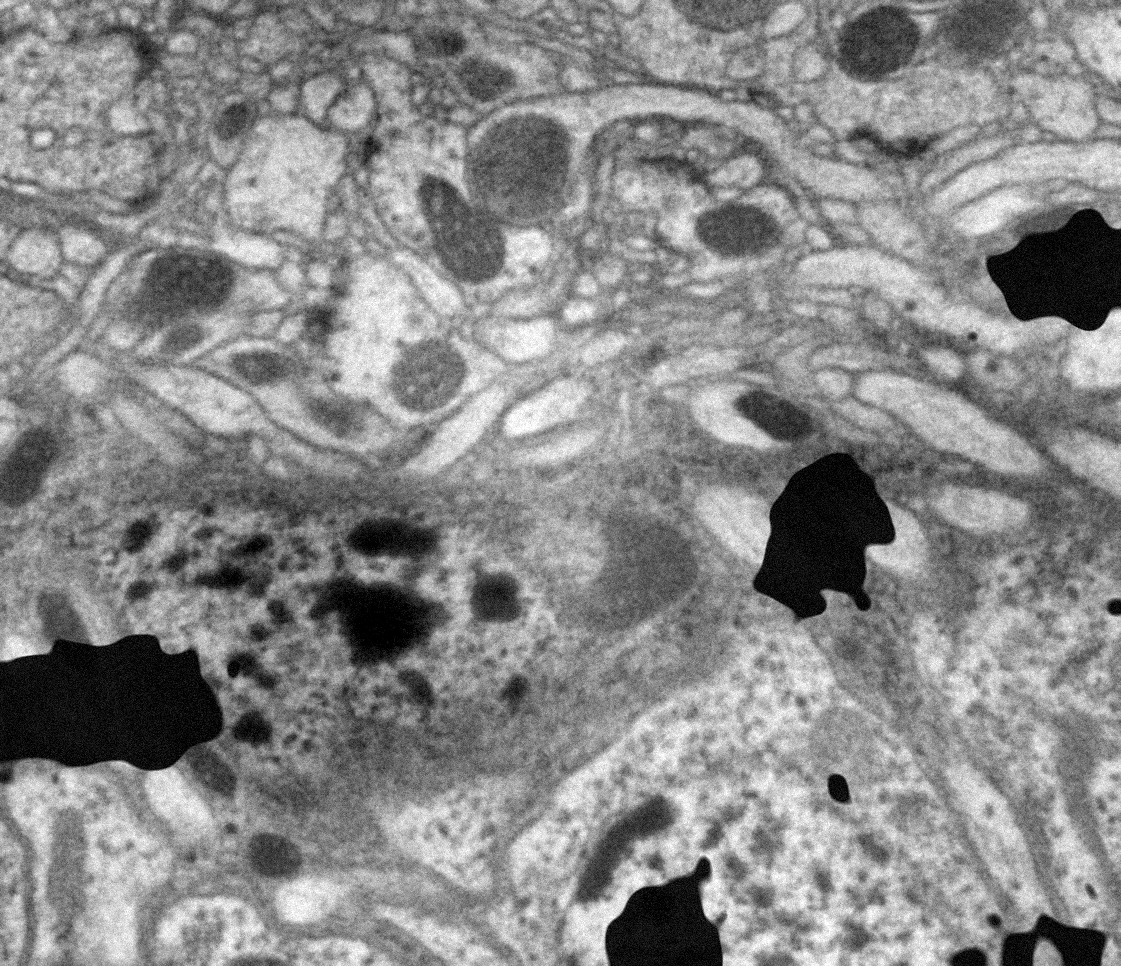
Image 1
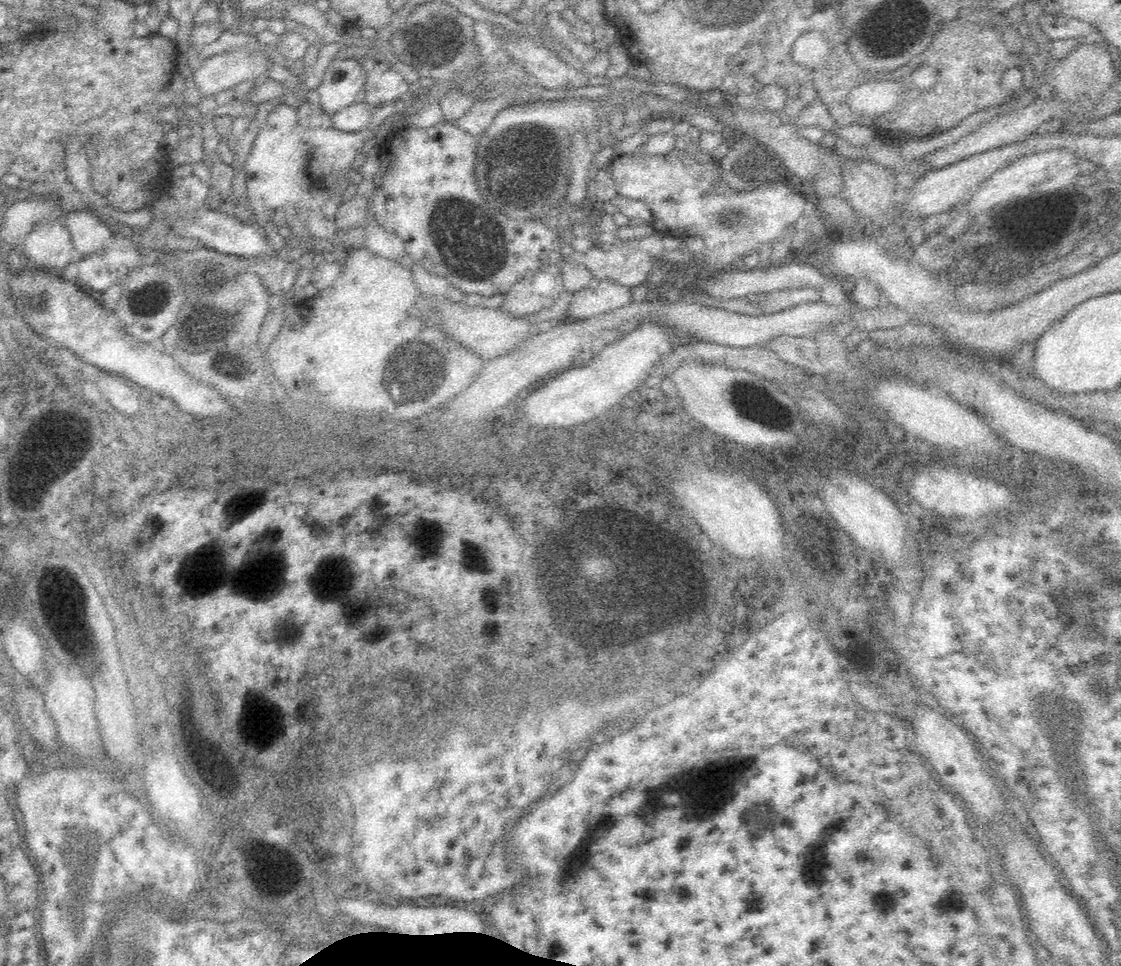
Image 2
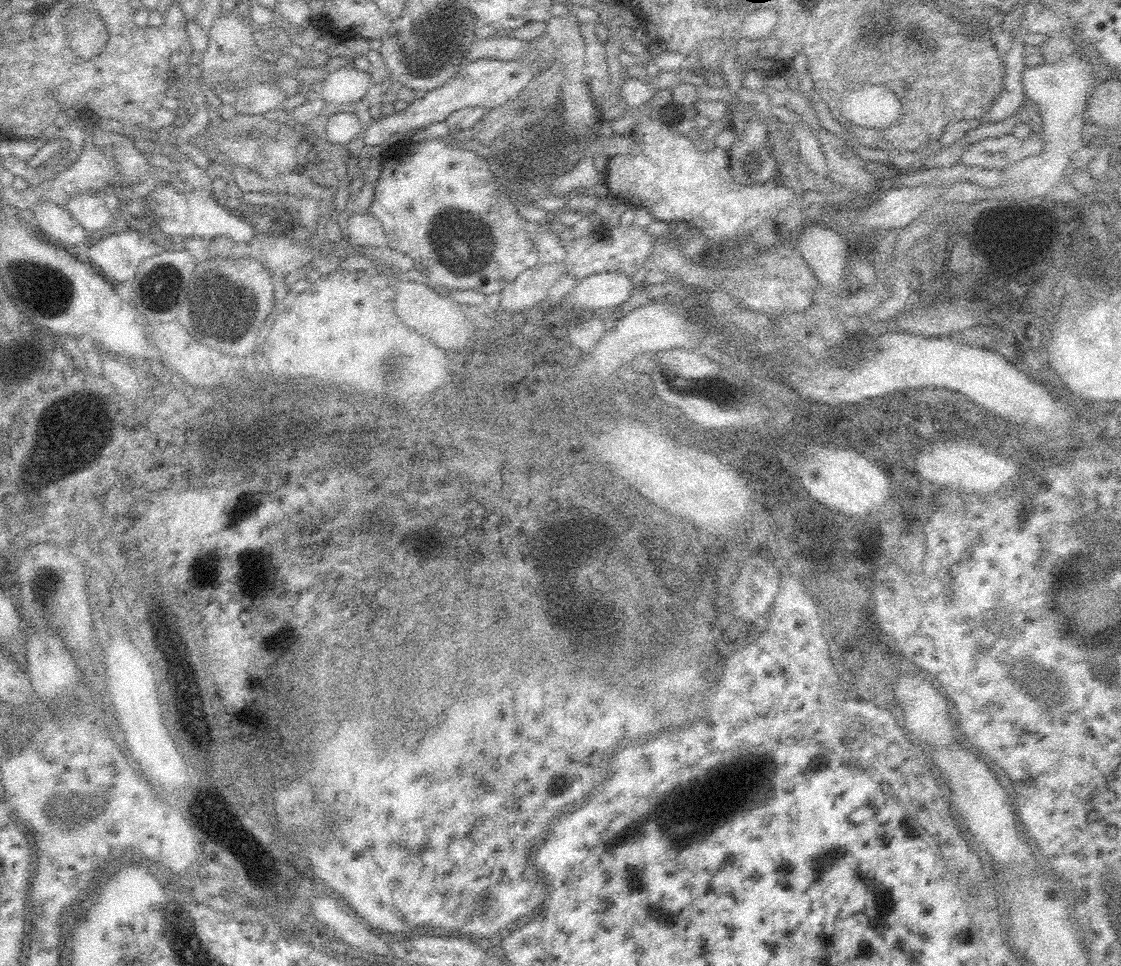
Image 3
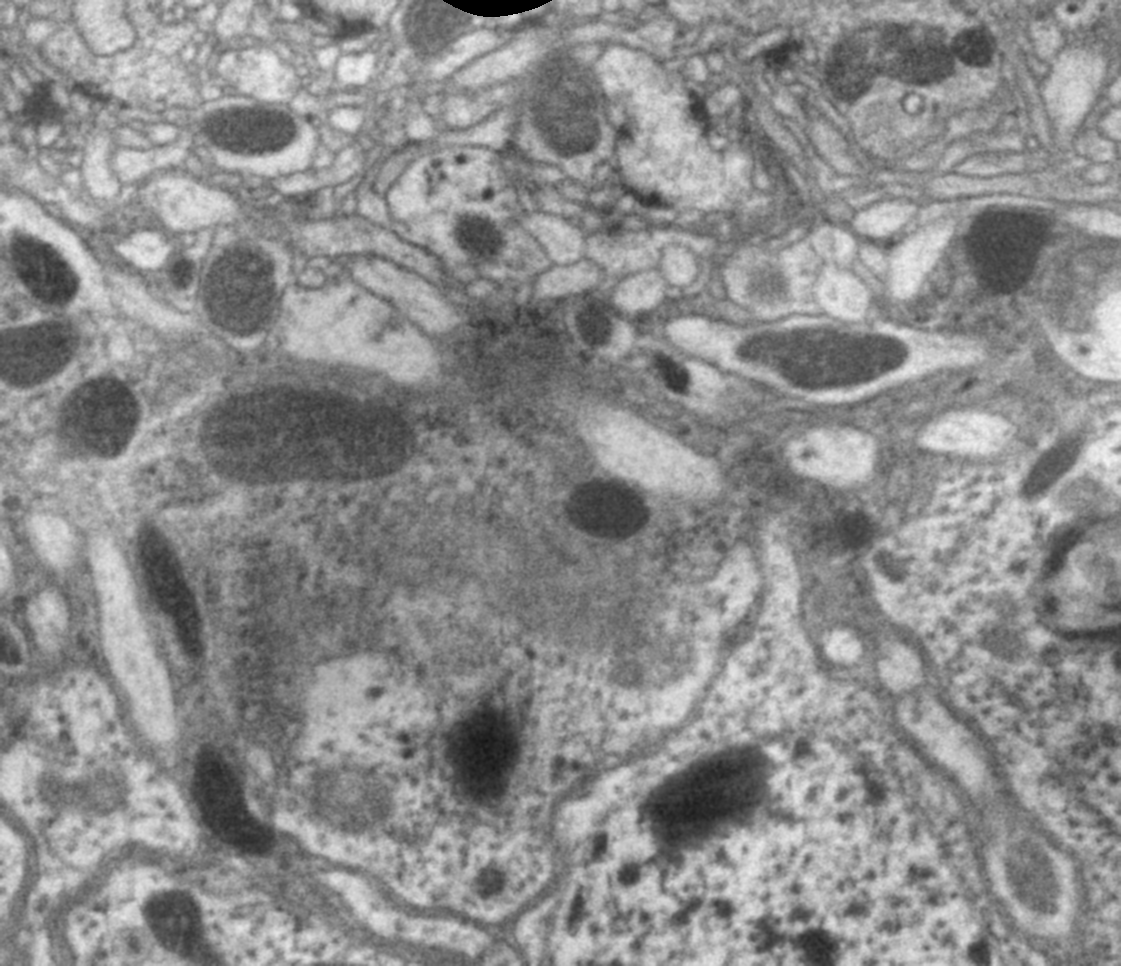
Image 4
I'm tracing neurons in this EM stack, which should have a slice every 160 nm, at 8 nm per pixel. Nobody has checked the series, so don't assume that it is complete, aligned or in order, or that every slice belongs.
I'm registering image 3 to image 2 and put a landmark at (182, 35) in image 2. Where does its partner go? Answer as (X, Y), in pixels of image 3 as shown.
(177, 32)

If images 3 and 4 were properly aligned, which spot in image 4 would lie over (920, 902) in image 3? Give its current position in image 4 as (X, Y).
(918, 899)

